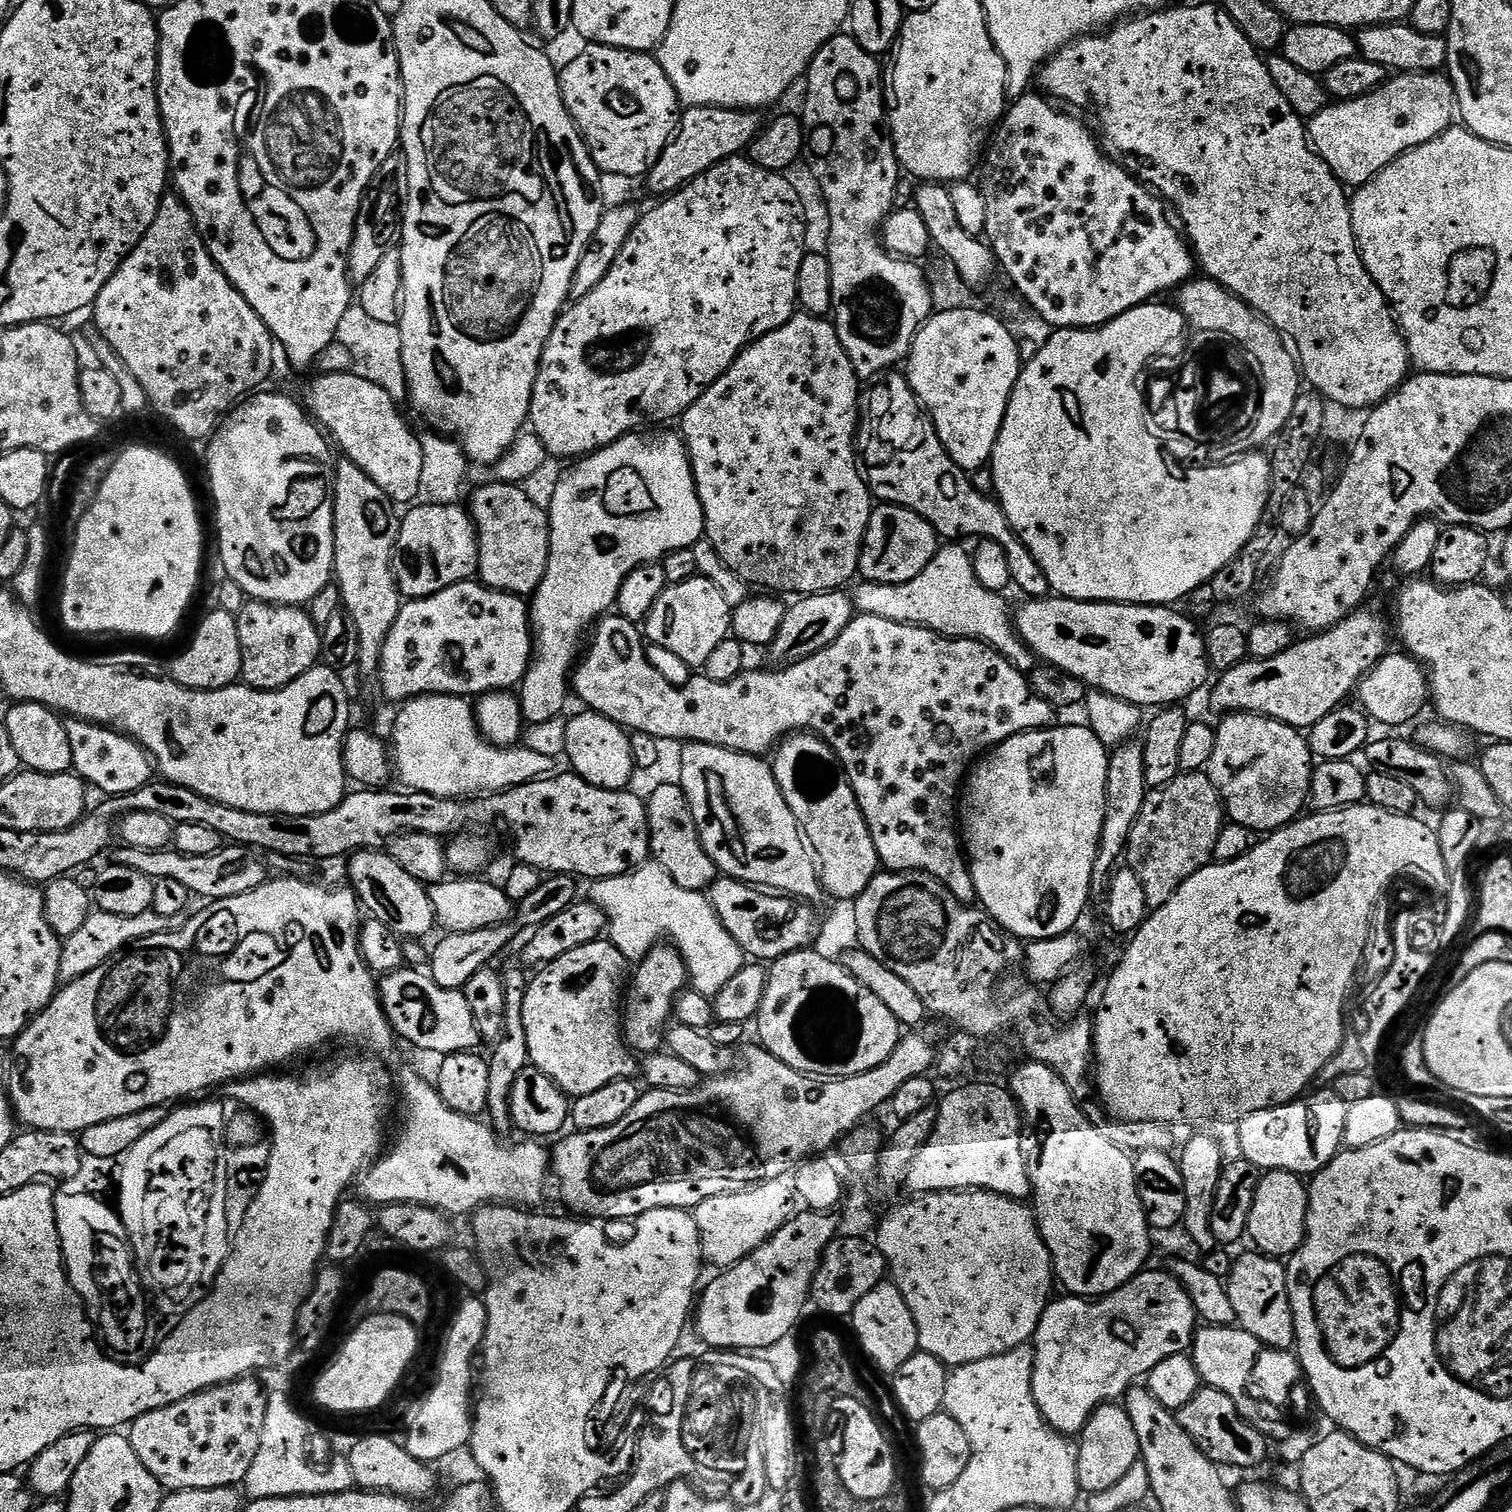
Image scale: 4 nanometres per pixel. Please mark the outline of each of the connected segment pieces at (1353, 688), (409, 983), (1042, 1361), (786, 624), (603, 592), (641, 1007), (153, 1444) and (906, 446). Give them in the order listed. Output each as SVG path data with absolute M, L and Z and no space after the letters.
M1357 610L1351 612L1345 620L1338 622L1332 628L1327 628L1325 632L1319 634L1308 634L1303 638L1305 640L1297 639L1285 652L1278 654L1278 658L1266 658L1265 660L1253 660L1246 658L1238 666L1234 666L1228 672L1219 673L1218 679L1220 681L1216 684L1216 689L1212 692L1212 704L1220 711L1220 714L1231 714L1234 712L1254 712L1258 716L1268 716L1271 720L1277 720L1283 724L1289 724L1291 728L1297 730L1310 730L1318 722L1322 722L1322 718L1326 718L1326 714L1330 714L1336 708L1341 707L1345 703L1344 700L1348 695L1357 691L1360 679L1363 678L1373 666L1379 662L1381 658L1388 655L1390 651L1390 645L1388 645L1388 628L1390 632L1390 624L1383 620L1376 612L1364 612L1365 610Z
M405 966L389 976L380 976L380 1004L393 1033L409 1040L424 1052L471 1052L481 1043L474 1014L466 1003L463 991L438 986L427 971Z
M1151 1270L1139 1272L1130 1282L1126 1282L1126 1286L1114 1290L1109 1296L1092 1299L1068 1294L1063 1298L1065 1300L1053 1299L1049 1303L1048 1309L1038 1322L1036 1335L1030 1341L1031 1347L1036 1353L1034 1374L1032 1375L1032 1393L1034 1394L1034 1402L1038 1402L1038 1410L1043 1414L1044 1421L1055 1432L1060 1432L1069 1438L1076 1438L1086 1426L1090 1414L1094 1414L1096 1408L1101 1408L1106 1403L1119 1401L1128 1393L1128 1389L1137 1383L1136 1376L1147 1377L1148 1372L1154 1370L1154 1366L1158 1366L1158 1362L1162 1362L1165 1358L1170 1358L1179 1352L1188 1352L1198 1331L1198 1317L1194 1302L1190 1302L1190 1294L1186 1294L1186 1290L1180 1285L1179 1280L1168 1270L1164 1270L1164 1272L1151 1272Z
M847 591L815 592L813 596L799 597L793 608L789 607L784 613L782 626L778 626L778 634L772 639L770 651L772 651L773 665L787 666L797 664L830 646L842 630L852 621L854 615L854 600Z
M664 430L630 432L614 443L577 459L573 463L576 465L557 482L552 501L546 504L550 558L538 590L530 597L534 651L526 674L518 685L520 709L529 725L548 724L563 710L568 692L570 696L569 676L581 655L582 645L593 625L613 611L622 582L626 582L629 574L643 564L663 561L674 550L692 549L705 535L704 511L700 495L696 492L688 446L679 431L660 431Z
M670 944L656 945L637 963L637 968L633 978L628 982L628 987L622 1004L622 1035L625 1044L631 1051L645 1056L652 1052L659 1051L664 1044L664 1025L662 1020L666 1019L672 1012L674 1000L681 992L682 988L688 984L688 969L684 959L681 958L677 949Z
M255 1375L241 1376L225 1384L215 1384L212 1388L182 1402L174 1402L165 1408L150 1410L132 1421L126 1435L134 1446L134 1454L150 1474L168 1492L178 1490L210 1490L211 1488L230 1488L243 1485L246 1474L250 1474L250 1465L258 1455L258 1446L262 1446L262 1426L266 1426L266 1406L269 1393L264 1392Z
M889 370L869 384L872 385L869 388L867 385L862 396L864 413L858 425L858 452L866 469L866 479L873 497L885 504L897 504L914 510L922 518L926 518L930 526L934 526L937 536L948 542L959 541L961 539L959 536L987 537L988 524L992 524L994 531L1006 533L1005 536L999 537L999 542L1002 550L1006 550L1006 558L1010 558L1010 574L1015 591L1025 592L1023 595L1033 600L1045 599L1050 589L1042 566L1034 562L1034 554L1030 554L1030 550L1026 550L1023 542L1016 537L1016 533L1009 530L1008 519L1000 509L999 503L991 495L979 492L972 484L969 473L963 472L952 461L950 454L946 454L946 446L942 446L932 419L924 411L919 398L909 386L907 375L900 370Z

